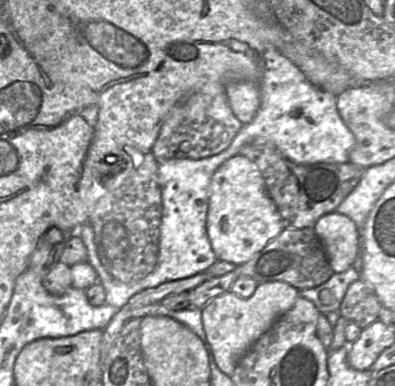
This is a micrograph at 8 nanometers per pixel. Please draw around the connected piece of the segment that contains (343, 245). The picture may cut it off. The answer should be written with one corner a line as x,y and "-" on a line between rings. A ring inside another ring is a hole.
337,212
325,214
315,223
313,230
323,246
334,273
342,273
353,265
359,252
360,237
355,223
349,217

